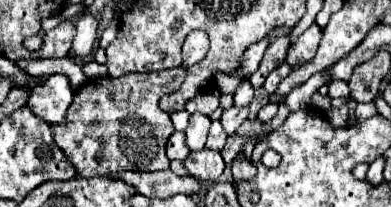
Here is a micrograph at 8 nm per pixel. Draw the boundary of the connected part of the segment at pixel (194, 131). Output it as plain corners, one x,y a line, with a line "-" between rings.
204,114
190,116
190,124
186,128
186,146
192,152
204,148
206,136
208,136
208,128
210,128
210,118
208,116
204,116

